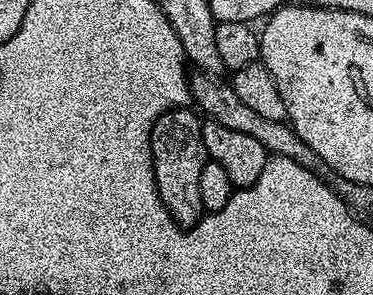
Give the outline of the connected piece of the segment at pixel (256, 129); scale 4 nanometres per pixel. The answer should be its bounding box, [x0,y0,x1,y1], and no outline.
[189,71,322,171]

